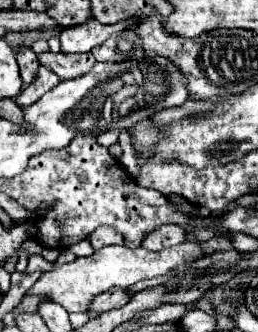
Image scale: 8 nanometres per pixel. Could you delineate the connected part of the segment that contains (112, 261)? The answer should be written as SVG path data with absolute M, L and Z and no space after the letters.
M182 242L178 246L172 246L172 248L166 248L160 252L152 252L146 248L130 250L126 246L106 246L102 250L96 250L88 258L76 258L74 262L54 266L52 270L44 272L40 276L40 280L24 294L20 306L24 312L36 312L38 304L42 300L52 300L68 312L86 312L90 308L94 296L106 292L112 286L130 288L138 280L162 276L178 264L192 264L198 258L202 258L200 242Z

